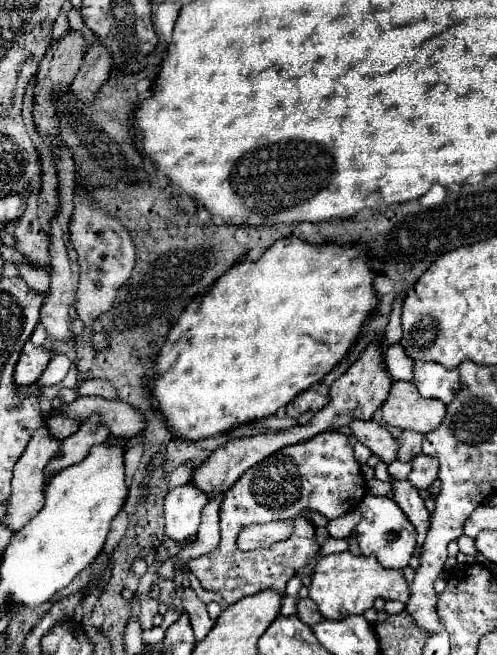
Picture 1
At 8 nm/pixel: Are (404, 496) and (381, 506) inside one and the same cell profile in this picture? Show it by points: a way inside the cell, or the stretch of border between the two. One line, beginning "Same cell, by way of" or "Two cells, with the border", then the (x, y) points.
Two cells, with the border (391, 496), (409, 518), (412, 526), (417, 530), (418, 537), (416, 542), (418, 547)

